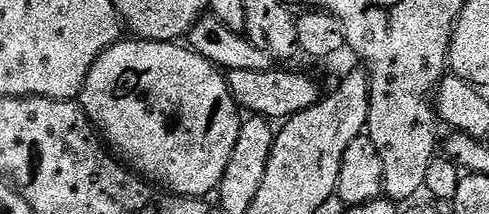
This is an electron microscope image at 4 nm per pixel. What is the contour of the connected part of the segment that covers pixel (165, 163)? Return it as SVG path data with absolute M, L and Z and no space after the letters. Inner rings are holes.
M131 41L115 42L98 56L90 68L90 76L86 76L78 101L101 139L112 144L111 149L137 175L185 198L204 198L219 187L222 172L226 172L226 164L230 164L230 152L234 152L234 144L238 144L242 114L230 92L227 77L187 45Z

